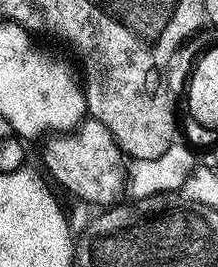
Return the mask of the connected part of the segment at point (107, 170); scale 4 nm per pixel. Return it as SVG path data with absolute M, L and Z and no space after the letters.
M86 119L77 129L50 140L42 153L42 161L55 186L63 185L72 196L83 197L97 207L110 207L123 200L122 192L125 194L128 189L128 161L104 123Z

